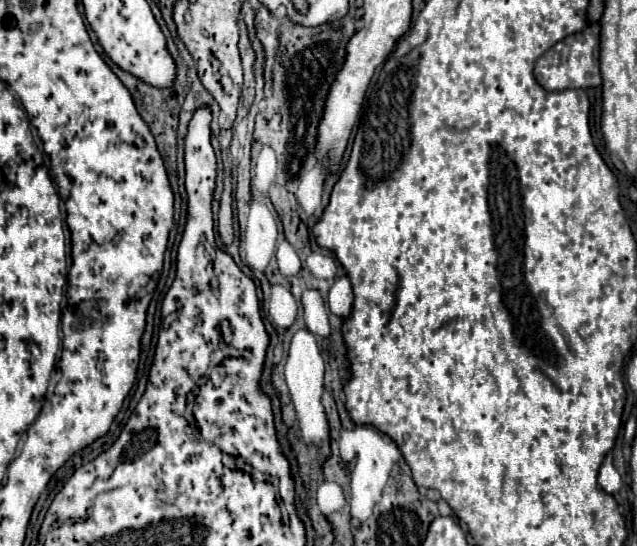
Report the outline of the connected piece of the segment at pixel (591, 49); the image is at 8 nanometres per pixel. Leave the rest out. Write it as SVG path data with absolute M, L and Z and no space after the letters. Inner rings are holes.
M589 23L579 33L573 33L553 45L535 65L535 77L541 87L547 91L563 91L563 89L583 89L583 87L599 87L599 25Z

